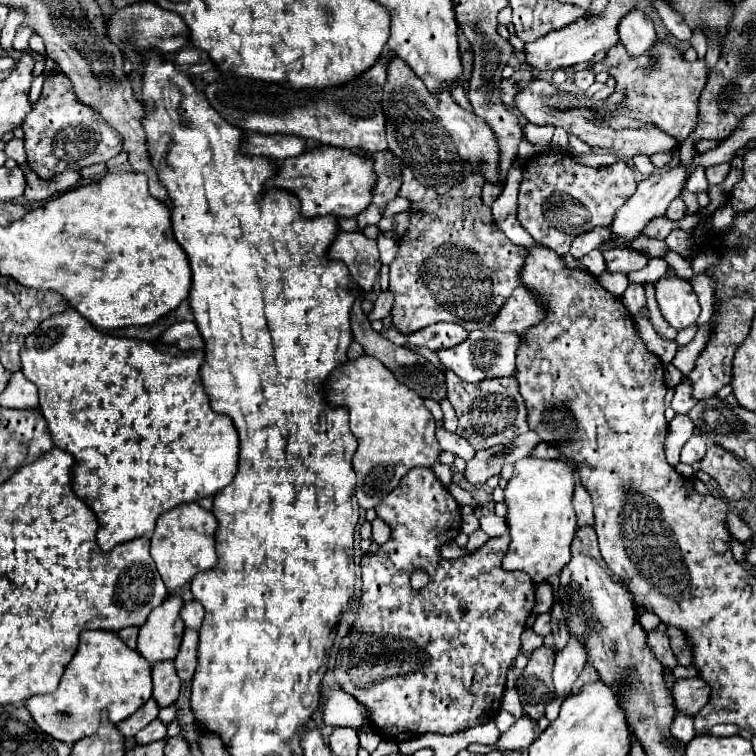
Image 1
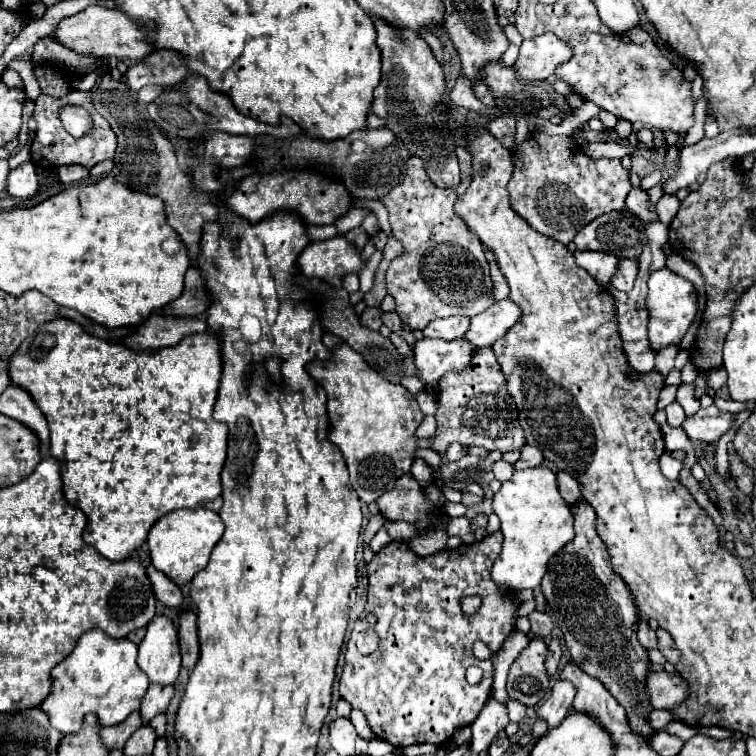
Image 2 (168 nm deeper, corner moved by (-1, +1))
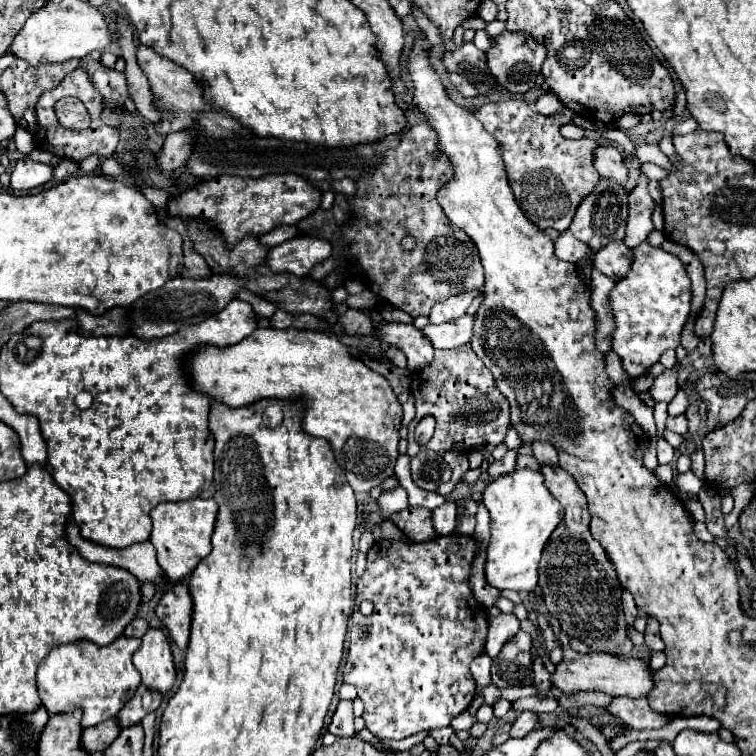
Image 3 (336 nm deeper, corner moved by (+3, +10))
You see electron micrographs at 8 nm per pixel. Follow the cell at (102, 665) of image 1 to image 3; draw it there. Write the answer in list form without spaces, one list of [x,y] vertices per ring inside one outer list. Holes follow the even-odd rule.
[[[124,635],[104,647],[84,639],[54,647],[40,663],[36,675],[42,705],[52,715],[82,709],[84,727],[92,727],[110,717],[116,717],[116,713],[124,707],[124,703],[132,697],[132,693],[136,693],[140,685],[140,673],[132,665],[132,655],[138,647],[140,639]]]

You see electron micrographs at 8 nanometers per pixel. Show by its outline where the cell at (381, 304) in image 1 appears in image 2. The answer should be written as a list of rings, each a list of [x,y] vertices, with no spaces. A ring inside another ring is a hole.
[[[366,308],[360,316],[360,324],[370,328],[370,330],[378,330],[382,326],[382,320],[380,320],[380,310],[378,308]]]

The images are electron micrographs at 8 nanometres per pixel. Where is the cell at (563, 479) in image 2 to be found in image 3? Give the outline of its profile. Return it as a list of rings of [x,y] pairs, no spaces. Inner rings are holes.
[[[534,443],[534,457],[540,465],[550,465],[552,469],[558,469],[558,453],[550,443]]]

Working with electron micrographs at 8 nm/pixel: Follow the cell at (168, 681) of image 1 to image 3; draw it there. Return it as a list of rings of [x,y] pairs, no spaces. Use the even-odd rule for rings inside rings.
[[[138,687],[136,695],[124,705],[124,709],[118,713],[118,723],[120,727],[130,727],[130,725],[136,725],[142,721],[144,715],[148,715],[150,711],[156,711],[160,701],[162,701],[162,695],[160,693],[152,693],[152,701],[142,701],[142,693],[146,689],[144,687]]]

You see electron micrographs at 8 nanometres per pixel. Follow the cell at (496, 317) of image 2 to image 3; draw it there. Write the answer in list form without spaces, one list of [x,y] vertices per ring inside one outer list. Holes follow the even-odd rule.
[[[464,315],[452,323],[442,325],[426,325],[422,331],[430,337],[432,345],[436,349],[454,349],[464,343],[470,343],[470,337],[474,333],[474,319],[476,315]]]

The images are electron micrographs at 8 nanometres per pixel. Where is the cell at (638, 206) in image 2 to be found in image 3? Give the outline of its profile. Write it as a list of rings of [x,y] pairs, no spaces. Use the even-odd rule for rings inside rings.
[[[602,145],[596,149],[596,159],[594,165],[602,177],[608,177],[620,185],[626,185],[628,181],[628,167],[624,165],[624,159],[616,147]]]

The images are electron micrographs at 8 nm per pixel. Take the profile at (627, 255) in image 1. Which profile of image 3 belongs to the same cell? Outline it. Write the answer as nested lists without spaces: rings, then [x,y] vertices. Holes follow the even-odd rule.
[[[570,231],[560,233],[554,245],[556,245],[556,257],[560,257],[562,261],[570,261],[574,265],[588,263],[590,257],[594,255],[594,251],[588,249],[588,245],[584,245],[582,241],[576,241],[576,237],[572,237]]]

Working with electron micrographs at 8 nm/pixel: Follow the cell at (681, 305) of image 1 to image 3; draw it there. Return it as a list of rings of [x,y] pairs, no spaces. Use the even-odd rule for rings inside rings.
[[[642,243],[634,249],[632,269],[616,283],[610,303],[616,317],[612,351],[620,355],[626,373],[636,379],[648,373],[662,351],[676,349],[680,343],[680,333],[690,313],[690,277],[678,257]]]

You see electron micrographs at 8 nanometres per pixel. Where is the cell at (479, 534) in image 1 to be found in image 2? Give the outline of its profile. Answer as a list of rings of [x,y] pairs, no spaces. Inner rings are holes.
[[[460,516],[460,518],[450,518],[450,522],[446,524],[446,532],[450,536],[460,536],[466,544],[474,542],[474,534],[470,532],[470,520]]]

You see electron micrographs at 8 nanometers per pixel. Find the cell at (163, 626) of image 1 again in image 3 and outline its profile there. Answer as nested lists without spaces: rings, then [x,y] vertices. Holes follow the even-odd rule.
[[[150,627],[142,637],[140,649],[132,657],[134,667],[142,675],[142,683],[148,689],[166,693],[176,681],[174,657],[168,643],[168,637],[162,629]]]

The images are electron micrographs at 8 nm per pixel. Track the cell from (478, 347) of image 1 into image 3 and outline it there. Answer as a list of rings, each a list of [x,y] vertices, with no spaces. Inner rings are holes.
[[[380,323],[378,335],[382,335],[390,345],[400,347],[408,357],[408,369],[412,373],[424,369],[432,363],[432,341],[424,337],[420,329],[406,323]]]

